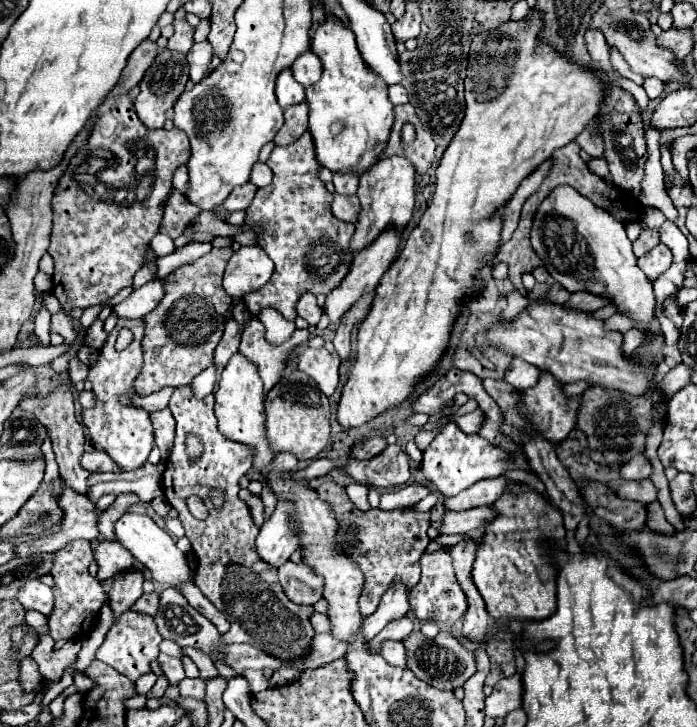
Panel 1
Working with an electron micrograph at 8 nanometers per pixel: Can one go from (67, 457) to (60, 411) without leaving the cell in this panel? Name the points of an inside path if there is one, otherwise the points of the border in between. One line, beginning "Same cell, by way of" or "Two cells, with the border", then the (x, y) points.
Same cell, by way of (65, 451)

